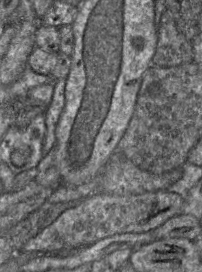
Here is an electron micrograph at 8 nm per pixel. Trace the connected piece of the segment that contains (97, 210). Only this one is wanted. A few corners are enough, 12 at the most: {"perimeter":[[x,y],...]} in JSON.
{"perimeter":[[169,189],[97,191],[65,209],[21,252],[63,253],[153,231],[181,214]]}

